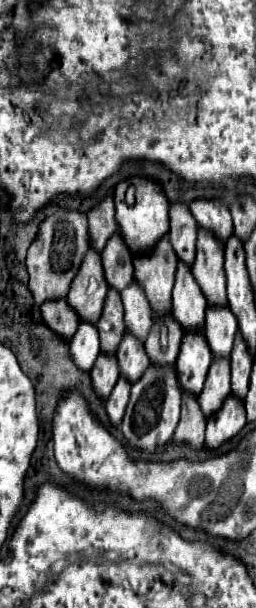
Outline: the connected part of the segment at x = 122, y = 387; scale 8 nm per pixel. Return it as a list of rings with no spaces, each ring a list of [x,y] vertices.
[[[119,378],[119,382],[115,384],[107,404],[105,404],[105,410],[107,410],[107,418],[109,418],[109,424],[111,426],[119,426],[121,424],[121,418],[125,414],[125,406],[129,402],[129,390],[131,390],[131,384],[123,378]]]

